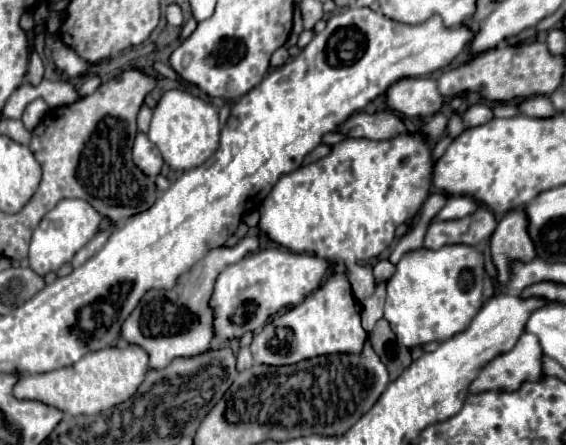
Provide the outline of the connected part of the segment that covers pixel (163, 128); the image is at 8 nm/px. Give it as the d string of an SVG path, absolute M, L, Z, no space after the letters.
M171 89L161 95L153 107L149 139L159 147L163 161L171 169L193 169L205 163L219 147L219 117L217 109L189 91Z

